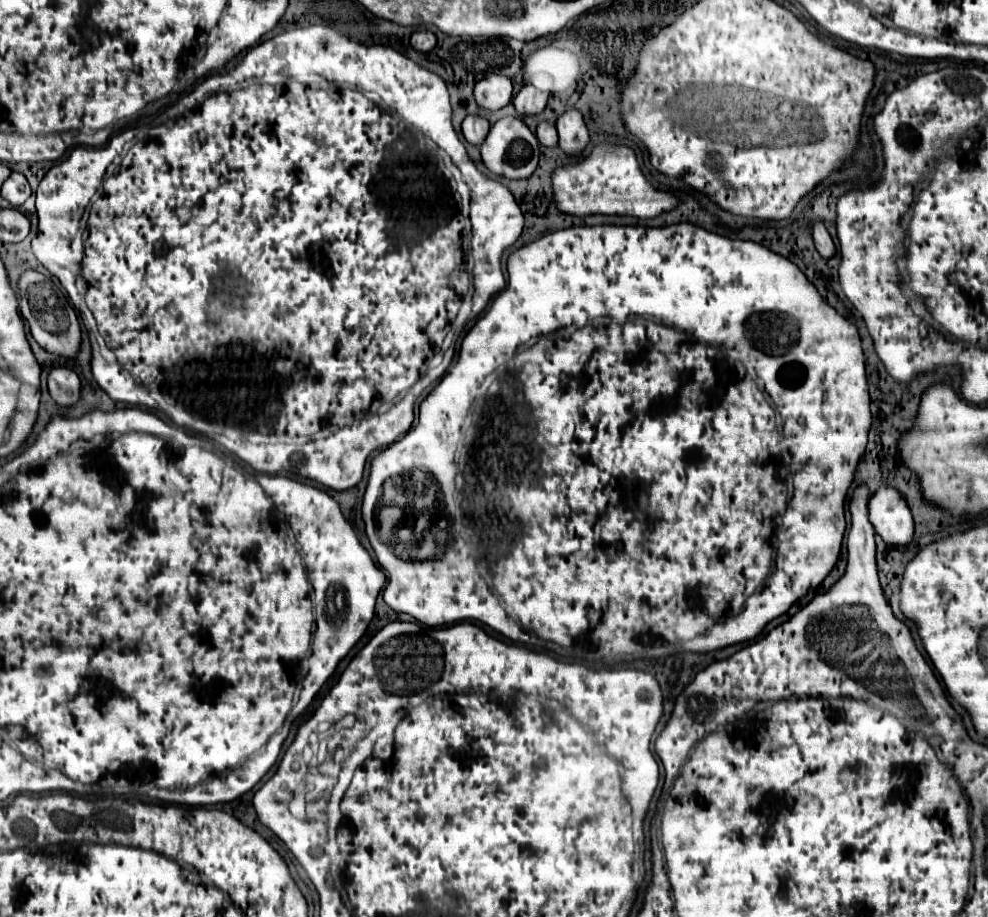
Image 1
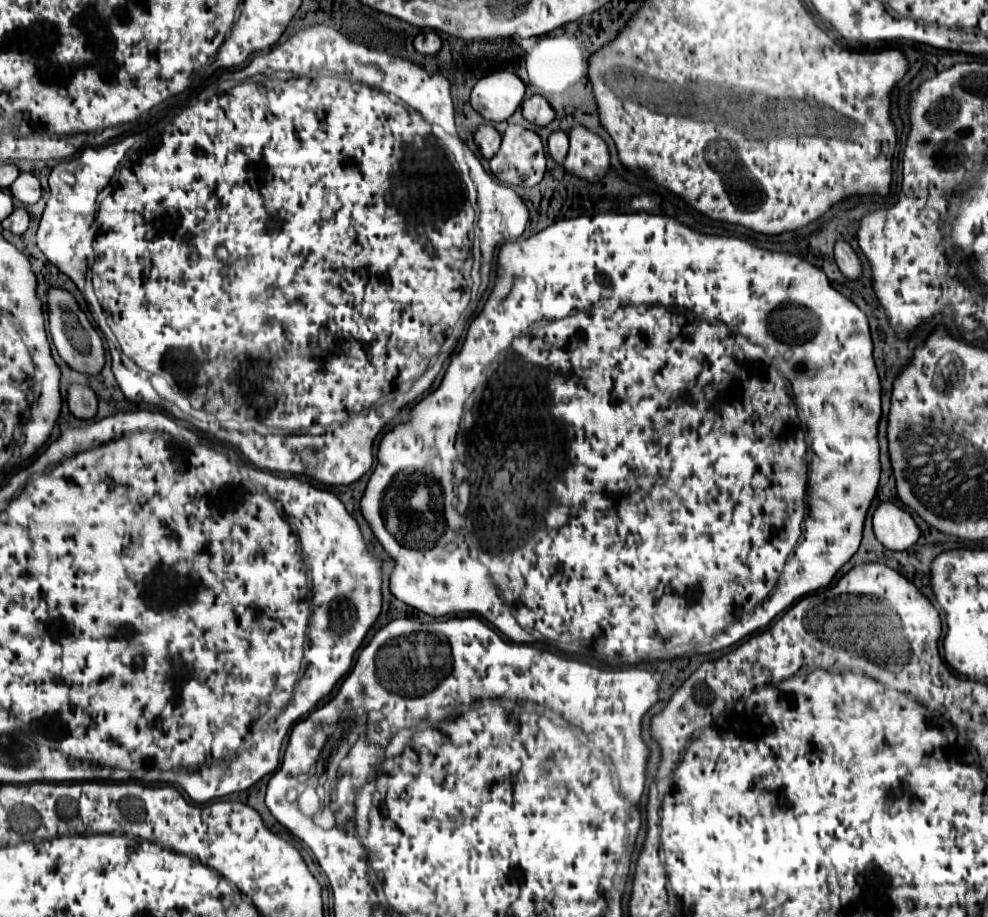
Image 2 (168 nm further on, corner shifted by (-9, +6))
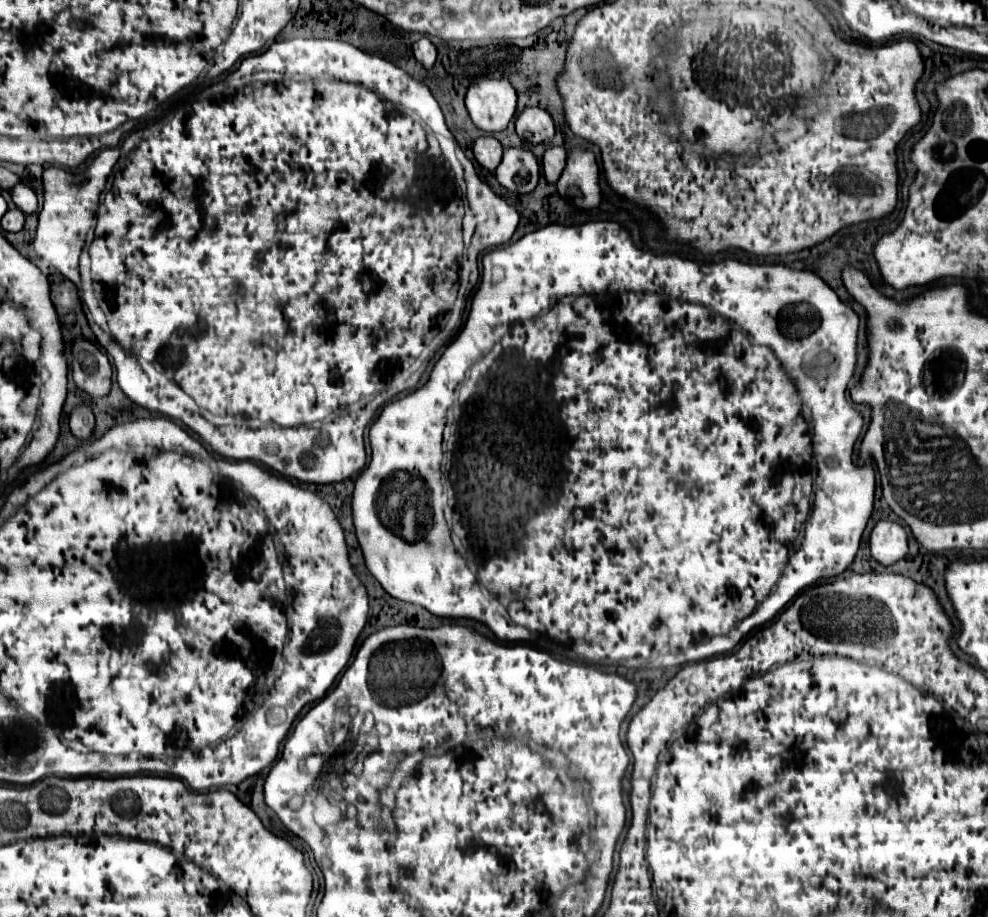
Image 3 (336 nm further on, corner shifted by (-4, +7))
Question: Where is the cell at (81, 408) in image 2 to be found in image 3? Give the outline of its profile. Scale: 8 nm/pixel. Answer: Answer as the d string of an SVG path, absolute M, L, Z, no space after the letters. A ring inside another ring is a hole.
M75 406L71 410L71 416L69 416L69 426L71 426L71 432L73 436L77 436L79 440L87 440L93 432L93 426L95 426L95 416L93 416L93 410L89 406Z

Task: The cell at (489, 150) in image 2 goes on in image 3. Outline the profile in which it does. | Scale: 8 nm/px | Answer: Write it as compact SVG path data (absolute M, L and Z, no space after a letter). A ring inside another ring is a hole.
M481 136L475 140L473 144L473 154L475 160L487 168L489 172L493 172L497 168L497 164L501 162L501 154L503 154L503 146L499 144L497 138L493 136Z

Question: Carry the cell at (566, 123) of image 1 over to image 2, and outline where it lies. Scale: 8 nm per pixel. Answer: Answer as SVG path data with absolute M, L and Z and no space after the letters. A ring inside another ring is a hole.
M576 125L570 131L570 151L564 161L564 169L592 185L600 183L608 173L610 157L606 143L588 129Z

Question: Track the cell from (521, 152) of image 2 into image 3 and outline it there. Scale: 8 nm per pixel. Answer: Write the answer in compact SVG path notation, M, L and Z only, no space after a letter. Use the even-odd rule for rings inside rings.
M511 146L503 150L503 160L493 174L511 192L533 192L539 180L539 164L529 148Z

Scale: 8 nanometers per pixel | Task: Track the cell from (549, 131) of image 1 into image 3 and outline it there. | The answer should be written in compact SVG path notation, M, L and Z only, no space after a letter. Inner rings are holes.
M551 146L545 150L543 154L543 172L545 172L545 178L547 182L555 184L565 168L565 158L567 158L567 152L563 146Z

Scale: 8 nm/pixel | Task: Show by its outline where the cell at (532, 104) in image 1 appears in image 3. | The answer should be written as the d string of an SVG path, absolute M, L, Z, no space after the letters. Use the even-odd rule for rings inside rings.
M539 106L525 108L525 110L517 116L515 126L517 126L517 134L519 134L521 138L525 138L527 142L531 142L531 144L545 142L545 140L553 138L553 134L555 134L553 118L549 116L547 110L539 108Z

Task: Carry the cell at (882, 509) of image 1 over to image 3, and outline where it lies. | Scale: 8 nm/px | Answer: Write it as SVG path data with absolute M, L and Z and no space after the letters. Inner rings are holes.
M887 518L879 520L871 532L871 556L883 566L899 562L907 554L907 532L901 524Z

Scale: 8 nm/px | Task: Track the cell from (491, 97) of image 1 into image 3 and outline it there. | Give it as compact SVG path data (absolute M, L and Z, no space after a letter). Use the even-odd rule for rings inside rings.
M481 78L469 86L465 106L477 128L499 132L515 114L517 92L507 78Z

